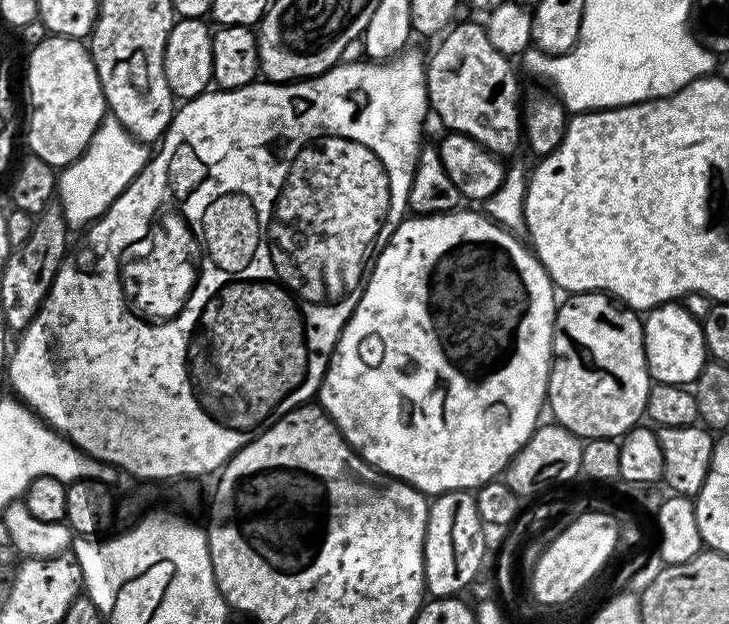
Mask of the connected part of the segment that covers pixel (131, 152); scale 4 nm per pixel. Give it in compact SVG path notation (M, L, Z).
M105 115L86 151L71 164L65 165L57 175L57 195L66 204L66 215L62 217L65 227L69 231L80 230L102 217L149 159L149 149L129 135L116 116Z

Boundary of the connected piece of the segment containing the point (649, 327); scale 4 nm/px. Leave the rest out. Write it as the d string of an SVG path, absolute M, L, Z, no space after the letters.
M680 302L660 304L643 317L644 357L648 374L657 384L695 385L706 363L706 345L701 321L694 319Z

